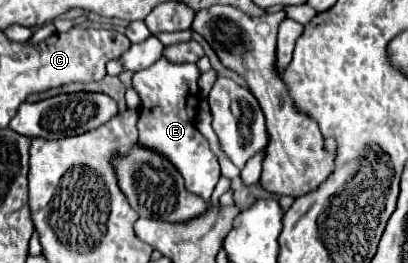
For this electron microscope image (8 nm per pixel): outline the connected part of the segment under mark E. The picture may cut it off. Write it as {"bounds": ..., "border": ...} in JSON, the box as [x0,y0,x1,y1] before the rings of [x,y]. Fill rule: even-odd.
{"bounds":[132,56,220,202],"border":[[[162,56],[150,68],[132,76],[132,88],[140,96],[140,118],[136,124],[138,144],[146,150],[158,152],[174,164],[184,178],[186,190],[210,202],[212,190],[220,178],[220,166],[208,140],[196,130],[198,78],[200,72],[196,64],[174,64]]]}

